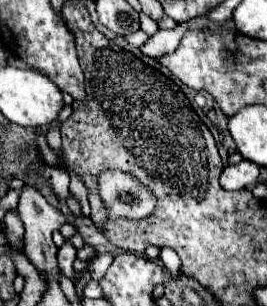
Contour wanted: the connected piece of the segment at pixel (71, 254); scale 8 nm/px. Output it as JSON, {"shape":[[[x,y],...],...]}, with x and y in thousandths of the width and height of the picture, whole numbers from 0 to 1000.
{"shape":[[[247,781],[243,797],[217,814],[213,846],[221,879],[247,905],[262,905],[270,918],[285,918],[285,892],[277,892],[273,873],[285,833],[288,817],[266,794],[255,794],[255,781]]]}

